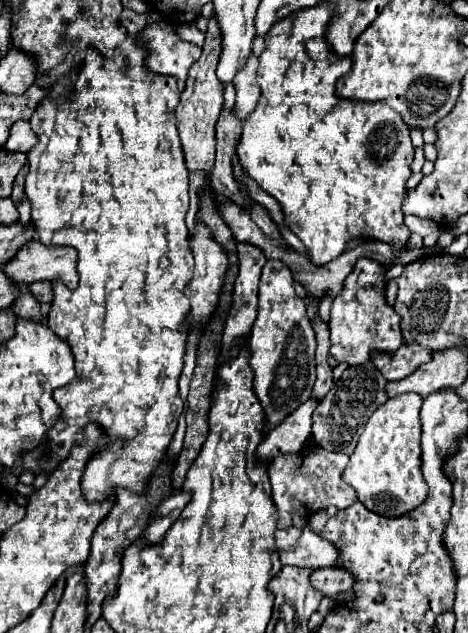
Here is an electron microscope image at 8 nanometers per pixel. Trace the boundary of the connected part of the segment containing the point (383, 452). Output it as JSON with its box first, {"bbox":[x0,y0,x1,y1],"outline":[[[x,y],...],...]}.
{"bbox":[342,394,428,518],"outline":[[[400,394],[380,406],[360,434],[358,446],[342,472],[342,480],[352,486],[358,500],[380,516],[398,518],[412,512],[426,500],[428,486],[422,478],[420,458],[420,406],[418,394]]]}

